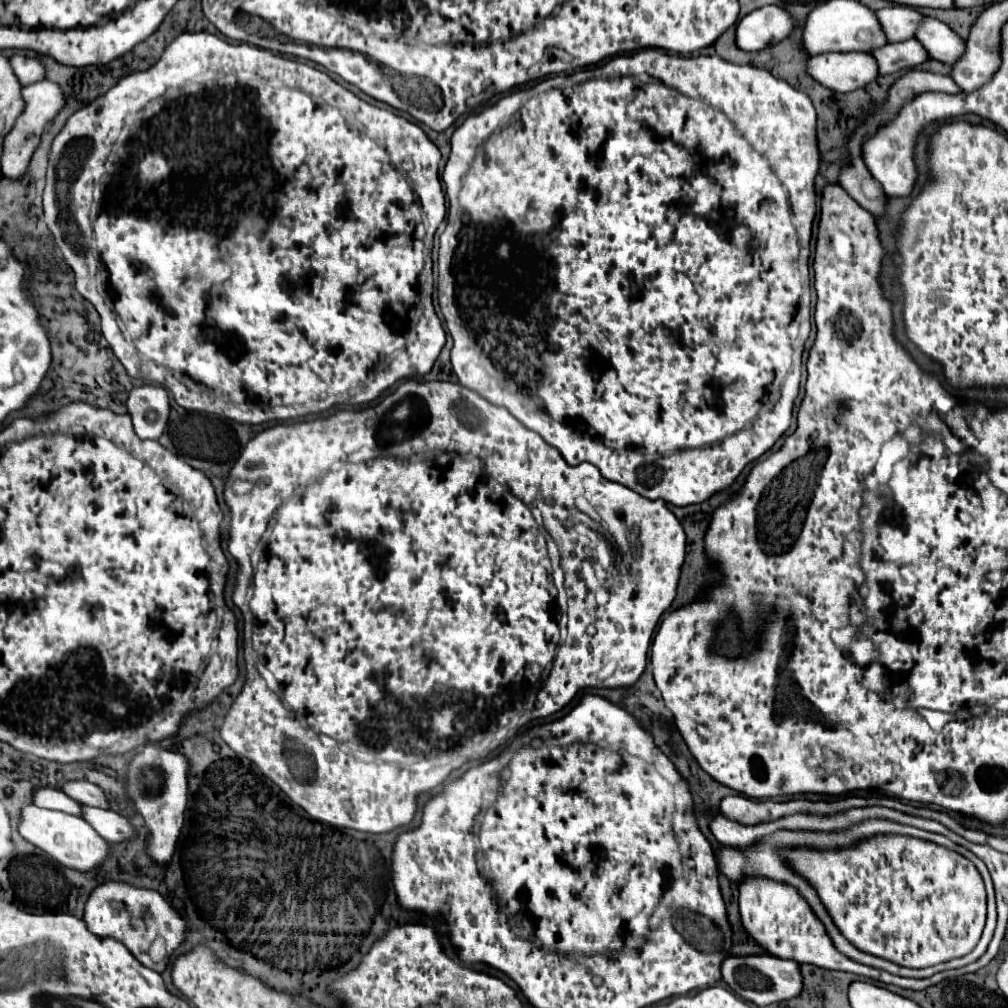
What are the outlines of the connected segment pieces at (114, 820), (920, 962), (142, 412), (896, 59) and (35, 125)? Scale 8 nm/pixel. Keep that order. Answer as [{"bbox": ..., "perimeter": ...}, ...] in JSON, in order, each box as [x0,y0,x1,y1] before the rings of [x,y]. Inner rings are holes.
[{"bbox":[81,806,135,844],"perimeter":[[[83,806],[81,808],[81,818],[85,822],[89,822],[93,826],[93,830],[97,830],[97,834],[101,834],[101,838],[105,838],[111,844],[123,842],[123,840],[135,836],[135,830],[133,830],[131,822],[127,818],[123,818],[121,814],[113,812],[113,810]]]},{"bbox":[783,834,985,968],"perimeter":[[[877,834],[877,836],[869,836],[869,838],[861,840],[855,846],[845,846],[845,848],[839,848],[839,850],[831,850],[831,848],[829,850],[815,850],[815,848],[807,848],[807,846],[785,848],[783,856],[785,856],[785,862],[793,868],[793,872],[807,878],[807,882],[817,890],[817,896],[821,898],[827,914],[831,916],[831,920],[839,928],[839,932],[855,948],[859,948],[867,954],[879,956],[883,960],[889,960],[889,962],[895,962],[895,964],[907,966],[907,968],[927,968],[927,966],[935,966],[935,964],[941,964],[941,962],[947,962],[947,960],[961,958],[961,956],[969,954],[981,938],[981,932],[983,932],[983,926],[985,926],[985,886],[983,886],[983,878],[981,878],[979,870],[973,866],[971,860],[967,860],[965,856],[961,856],[957,852],[953,854],[953,850],[949,850],[949,848],[943,848],[939,844],[933,844],[933,842],[927,842],[927,840],[921,840],[921,838],[913,838],[913,836]]]},{"bbox":[127,384,169,440],"perimeter":[[[145,384],[133,388],[127,400],[133,430],[141,440],[157,440],[169,418],[169,394],[163,386]]]},{"bbox":[871,38,929,74],"perimeter":[[[913,38],[899,44],[885,44],[881,50],[873,50],[871,56],[877,60],[879,74],[895,74],[897,70],[915,68],[921,62],[929,60],[925,48]]]},{"bbox":[1,80,65,180],"perimeter":[[[41,80],[35,84],[23,86],[21,96],[25,98],[25,110],[21,112],[21,118],[17,118],[17,122],[13,124],[13,130],[9,130],[9,134],[3,138],[3,154],[1,154],[1,172],[3,172],[3,176],[13,178],[13,180],[21,178],[27,172],[27,164],[31,160],[33,150],[41,142],[41,134],[43,134],[47,122],[53,120],[59,114],[59,110],[65,106],[61,88],[49,80]]]}]

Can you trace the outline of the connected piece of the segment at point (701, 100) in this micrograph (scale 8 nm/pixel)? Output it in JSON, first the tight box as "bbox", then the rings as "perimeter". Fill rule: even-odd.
{"bbox":[437,50,819,506],"perimeter":[[[641,50],[641,52],[633,54],[633,56],[613,58],[607,64],[603,64],[599,68],[593,68],[593,70],[581,70],[581,72],[565,76],[565,78],[561,78],[561,76],[547,78],[547,80],[539,82],[533,88],[527,88],[523,92],[515,92],[515,94],[509,94],[509,96],[501,98],[497,104],[485,108],[479,114],[467,116],[465,122],[455,130],[455,134],[451,138],[451,156],[449,156],[449,160],[445,164],[445,170],[443,170],[445,194],[449,198],[449,216],[447,216],[447,228],[441,234],[441,248],[439,248],[439,260],[437,260],[437,266],[439,266],[439,284],[437,284],[439,306],[441,306],[441,312],[443,312],[447,330],[451,334],[451,338],[453,338],[451,364],[453,364],[455,376],[459,378],[459,384],[469,388],[469,390],[475,390],[479,396],[483,396],[491,404],[505,406],[519,422],[523,422],[523,426],[535,430],[549,446],[557,448],[567,464],[577,466],[581,462],[589,462],[589,464],[597,466],[599,472],[607,480],[619,482],[619,484],[631,488],[633,492],[637,492],[643,498],[649,498],[649,500],[661,498],[661,500],[665,500],[665,502],[669,502],[673,506],[689,506],[689,504],[705,502],[713,494],[729,488],[735,482],[735,478],[743,472],[743,468],[747,464],[751,464],[759,456],[763,456],[785,434],[785,430],[791,424],[793,402],[795,402],[797,392],[799,392],[801,356],[803,356],[804,344],[809,337],[809,330],[811,330],[809,240],[811,240],[811,226],[813,226],[813,218],[815,218],[813,182],[815,182],[815,176],[817,176],[817,170],[819,170],[819,148],[817,146],[817,136],[815,136],[815,120],[817,120],[817,116],[815,116],[815,108],[813,108],[809,96],[805,92],[801,92],[801,90],[795,90],[785,80],[777,80],[773,74],[769,74],[763,68],[731,64],[731,62],[725,62],[719,56],[689,56],[689,58],[683,58],[683,56],[663,54],[659,50]],[[789,208],[791,208],[793,224],[791,224],[791,218],[789,218]],[[537,336],[549,336],[549,338],[545,338],[545,342],[539,342]],[[525,372],[533,372],[531,378],[535,382],[535,388],[529,388],[529,384],[521,384],[525,380]],[[535,394],[543,400],[543,406],[533,400]]]}

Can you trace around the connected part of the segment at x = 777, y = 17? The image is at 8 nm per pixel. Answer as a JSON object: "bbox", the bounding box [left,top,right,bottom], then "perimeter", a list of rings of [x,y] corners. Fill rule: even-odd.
{"bbox":[735,6,795,52],"perimeter":[[[777,6],[753,10],[735,28],[735,44],[739,50],[755,52],[781,42],[795,28],[795,20]]]}

